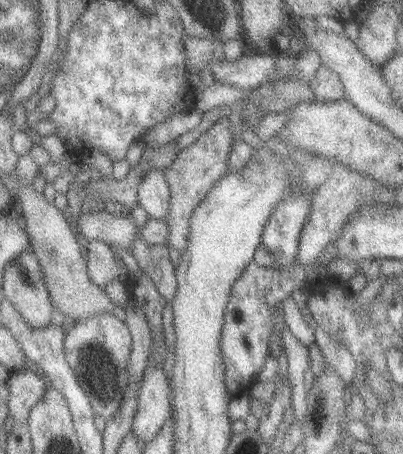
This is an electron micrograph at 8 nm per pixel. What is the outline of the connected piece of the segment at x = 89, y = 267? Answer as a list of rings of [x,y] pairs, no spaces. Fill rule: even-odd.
[[[98,240],[85,241],[87,250],[86,273],[92,284],[103,289],[107,281],[117,279],[119,267],[115,263],[109,245]]]

